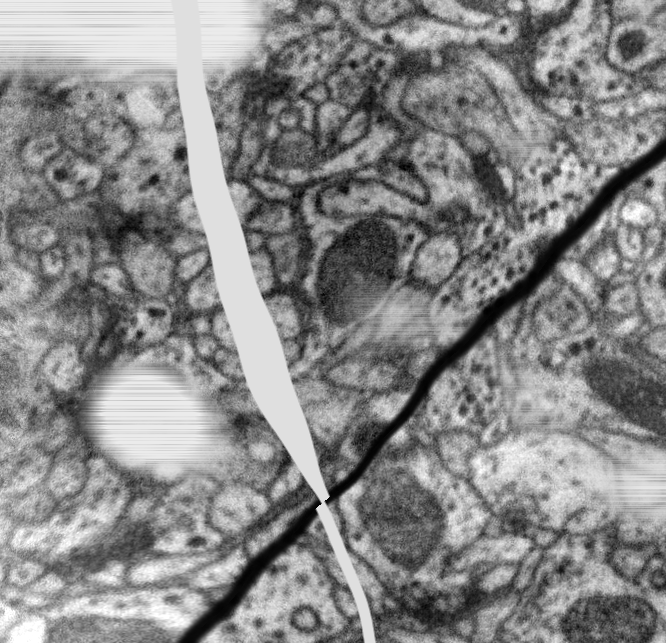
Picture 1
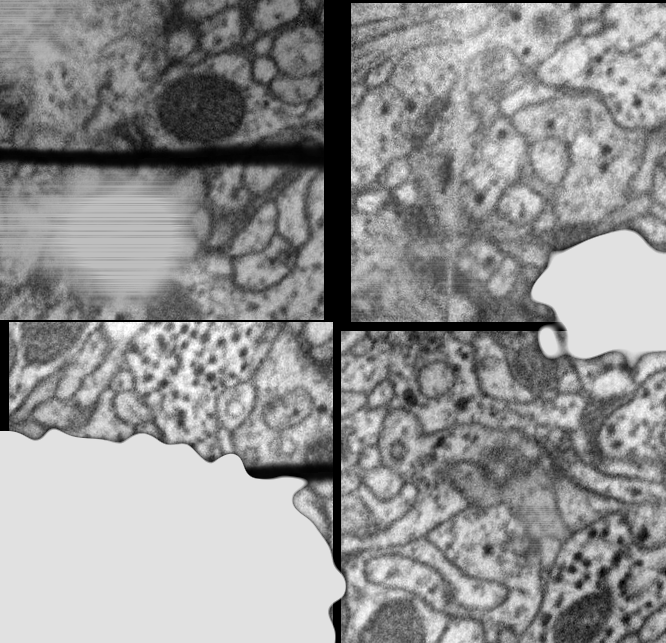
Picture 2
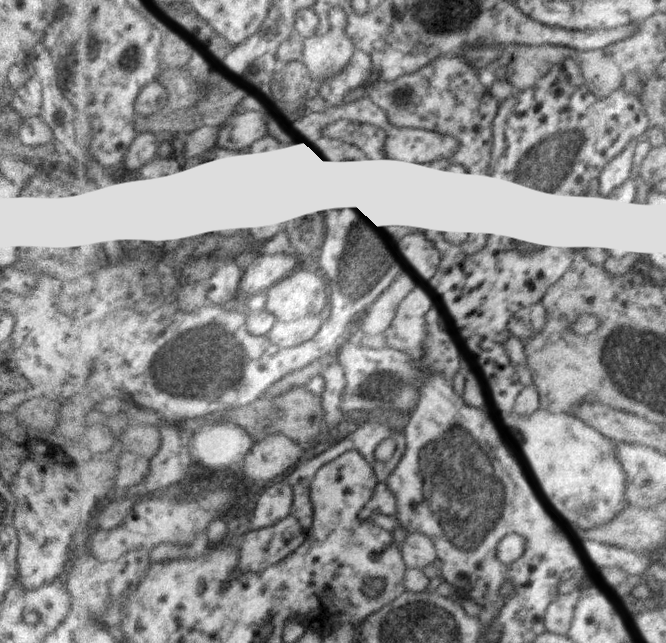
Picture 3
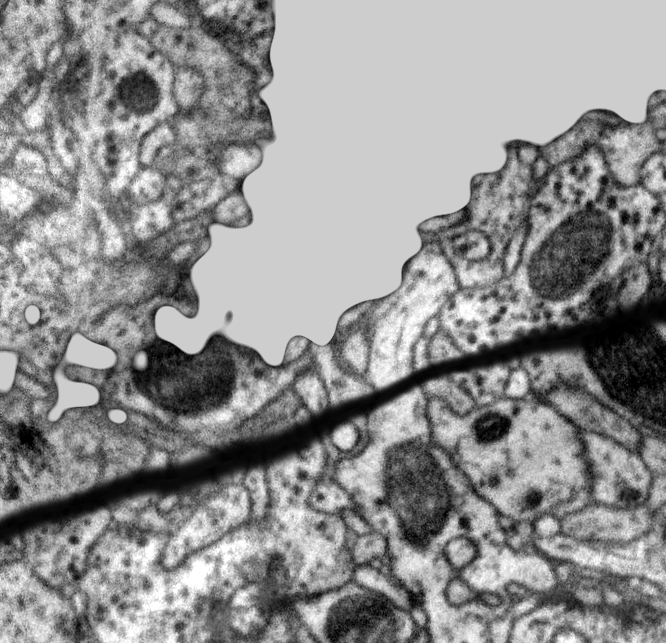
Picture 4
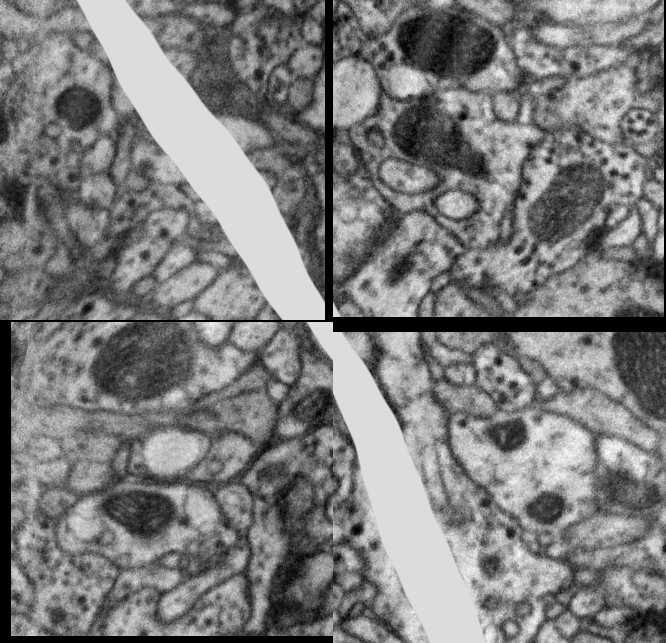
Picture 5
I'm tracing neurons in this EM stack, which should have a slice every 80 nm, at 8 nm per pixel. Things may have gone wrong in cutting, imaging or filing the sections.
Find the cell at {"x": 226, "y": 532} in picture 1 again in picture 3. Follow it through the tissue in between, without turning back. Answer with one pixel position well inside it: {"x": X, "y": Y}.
{"x": 271, "y": 458}

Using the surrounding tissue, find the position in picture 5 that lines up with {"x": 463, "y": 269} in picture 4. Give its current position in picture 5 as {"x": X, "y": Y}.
{"x": 458, "y": 229}

